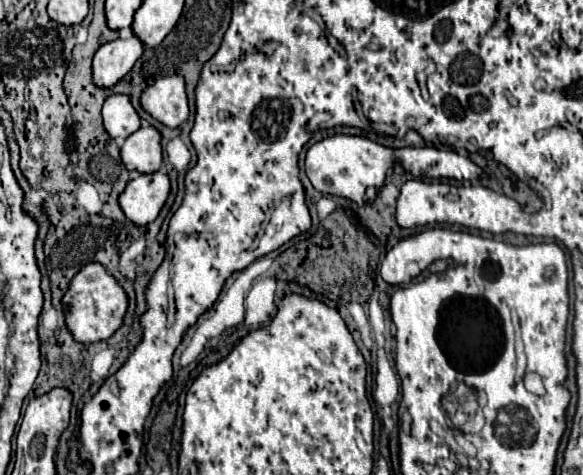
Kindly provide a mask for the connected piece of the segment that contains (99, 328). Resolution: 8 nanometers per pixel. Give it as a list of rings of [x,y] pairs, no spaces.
[[[88,264],[74,276],[70,290],[64,296],[64,306],[66,324],[72,336],[76,336],[76,340],[80,340],[82,344],[92,344],[108,340],[124,324],[124,316],[128,310],[128,294],[102,264]]]

